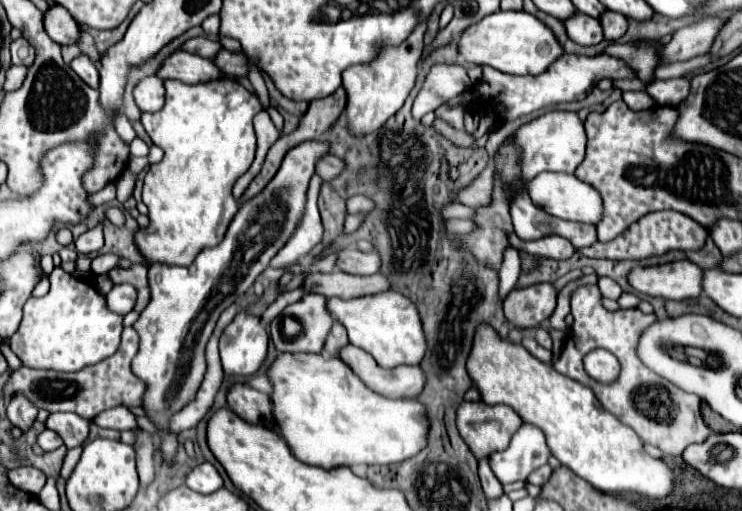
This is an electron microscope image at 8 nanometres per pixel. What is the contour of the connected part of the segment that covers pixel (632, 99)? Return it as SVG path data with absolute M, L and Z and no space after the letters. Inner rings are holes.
M626 91L624 93L624 103L632 111L644 111L644 109L652 109L656 105L656 101L646 91Z

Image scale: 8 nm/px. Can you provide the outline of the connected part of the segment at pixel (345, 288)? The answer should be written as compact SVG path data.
M332 271L332 273L310 273L302 289L306 293L318 293L324 297L340 297L340 299L352 299L362 295L372 295L376 291L390 289L388 281L382 275L368 275L358 277L344 271Z

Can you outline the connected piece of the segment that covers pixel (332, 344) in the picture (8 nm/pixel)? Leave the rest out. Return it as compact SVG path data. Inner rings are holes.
M334 321L334 325L332 325L332 331L330 331L330 335L328 335L328 339L326 339L326 345L324 345L324 349L332 355L332 357L338 357L338 353L340 353L340 349L342 347L346 347L350 341L348 341L348 335L346 335L346 329L338 323L338 321Z

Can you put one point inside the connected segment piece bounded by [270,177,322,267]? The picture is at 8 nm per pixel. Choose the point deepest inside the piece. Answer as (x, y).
(309, 232)

